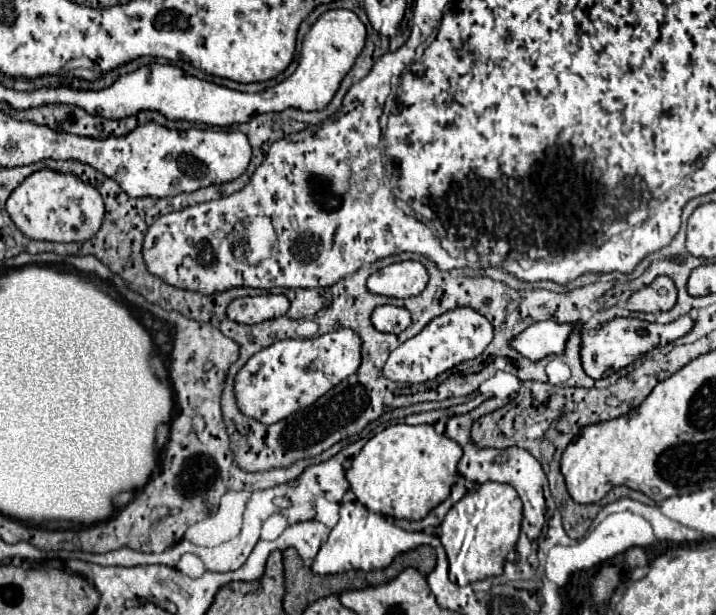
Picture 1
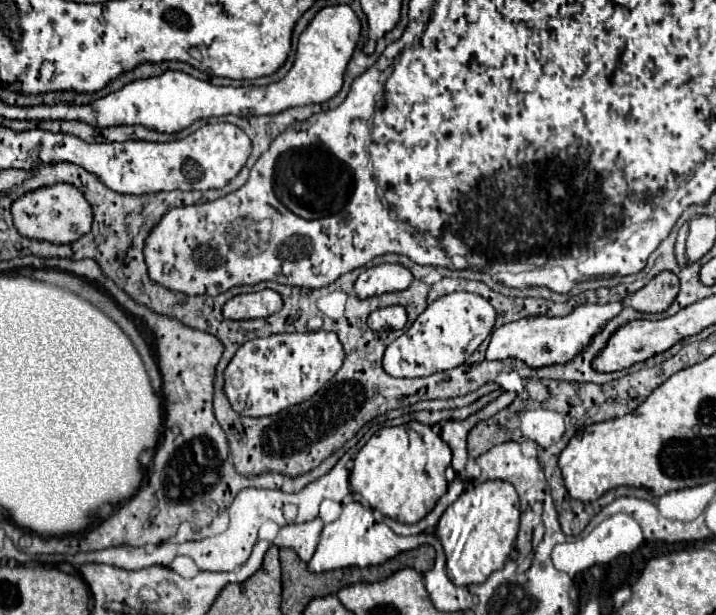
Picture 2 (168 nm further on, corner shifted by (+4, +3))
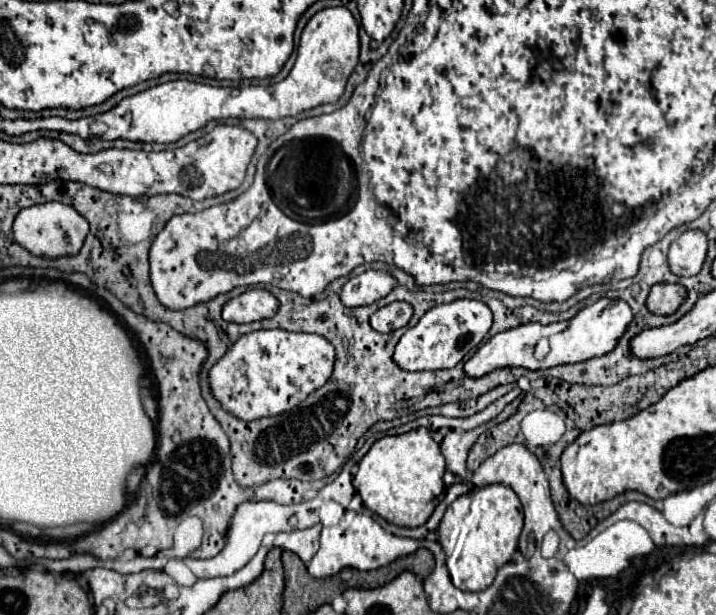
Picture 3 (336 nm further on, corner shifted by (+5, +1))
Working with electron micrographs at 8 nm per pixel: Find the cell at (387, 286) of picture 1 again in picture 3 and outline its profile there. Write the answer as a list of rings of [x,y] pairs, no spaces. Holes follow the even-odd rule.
[[[365,271],[357,277],[351,277],[341,289],[341,301],[347,307],[361,307],[379,301],[381,297],[389,295],[397,279],[385,271]]]

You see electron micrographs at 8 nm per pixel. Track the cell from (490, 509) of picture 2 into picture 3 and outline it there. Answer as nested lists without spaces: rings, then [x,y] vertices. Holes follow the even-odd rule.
[[[485,485],[455,499],[447,507],[437,529],[453,585],[461,591],[487,589],[493,583],[497,569],[515,553],[521,529],[523,509],[519,497],[507,485]]]

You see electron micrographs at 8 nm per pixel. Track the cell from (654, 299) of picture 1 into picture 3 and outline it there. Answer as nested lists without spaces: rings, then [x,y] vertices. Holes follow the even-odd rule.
[[[657,283],[647,297],[647,309],[653,315],[671,315],[685,299],[685,287],[673,283]]]

